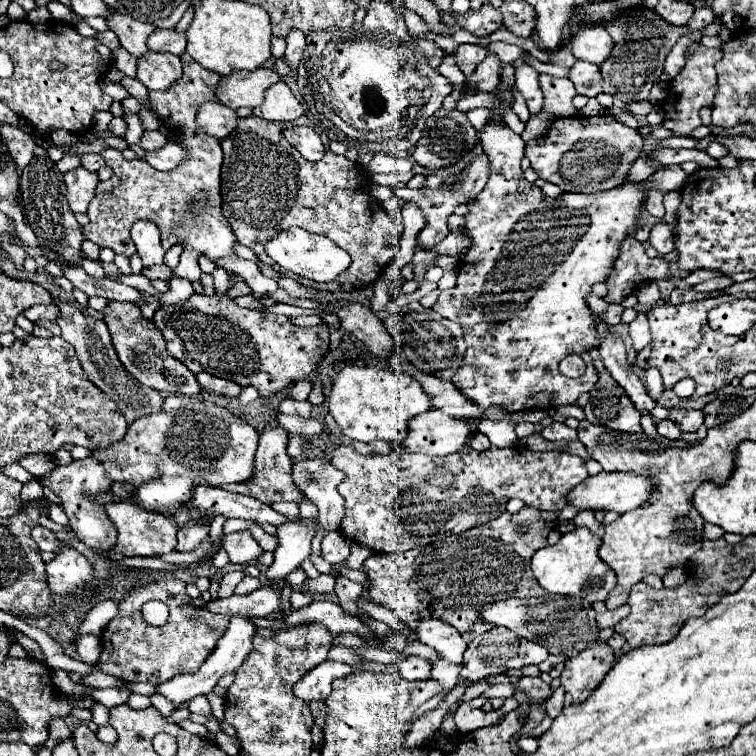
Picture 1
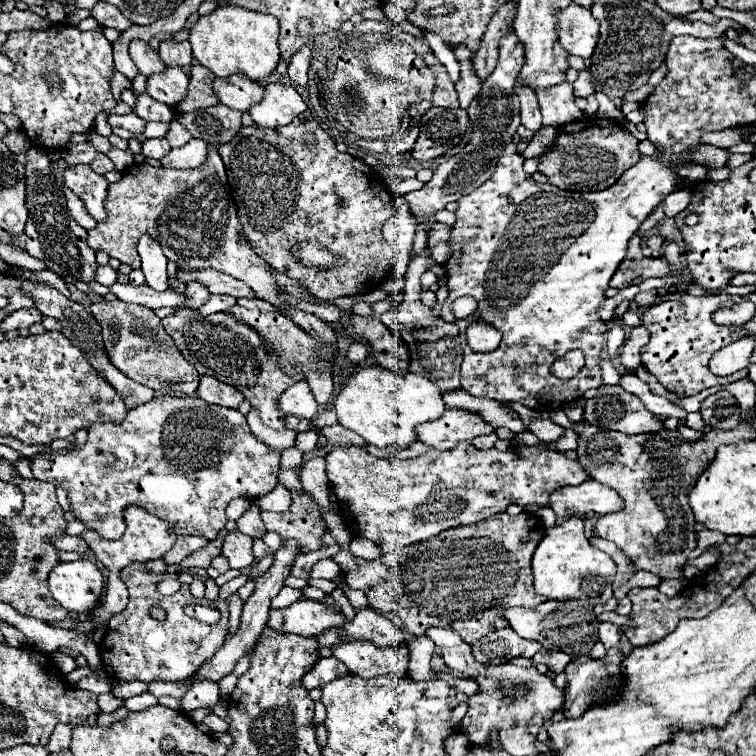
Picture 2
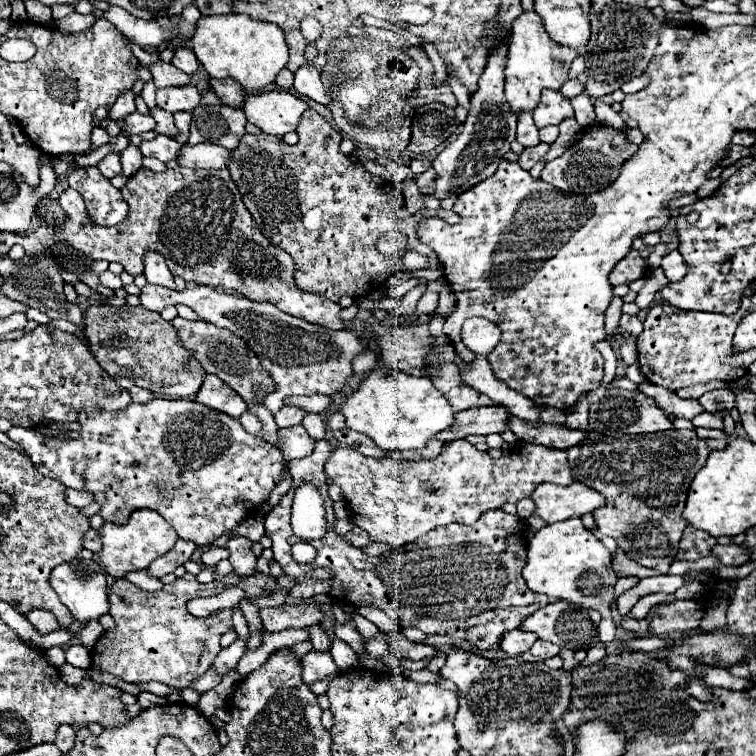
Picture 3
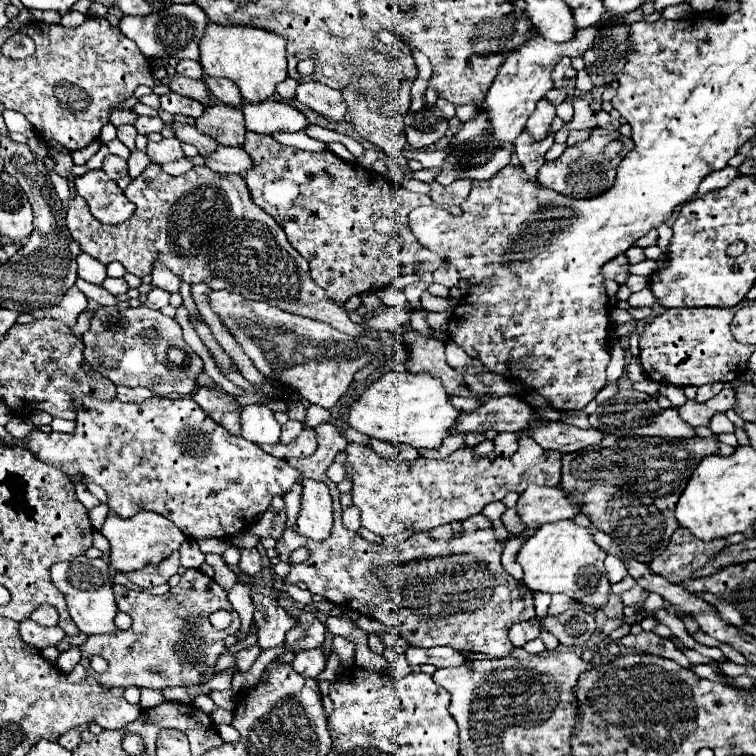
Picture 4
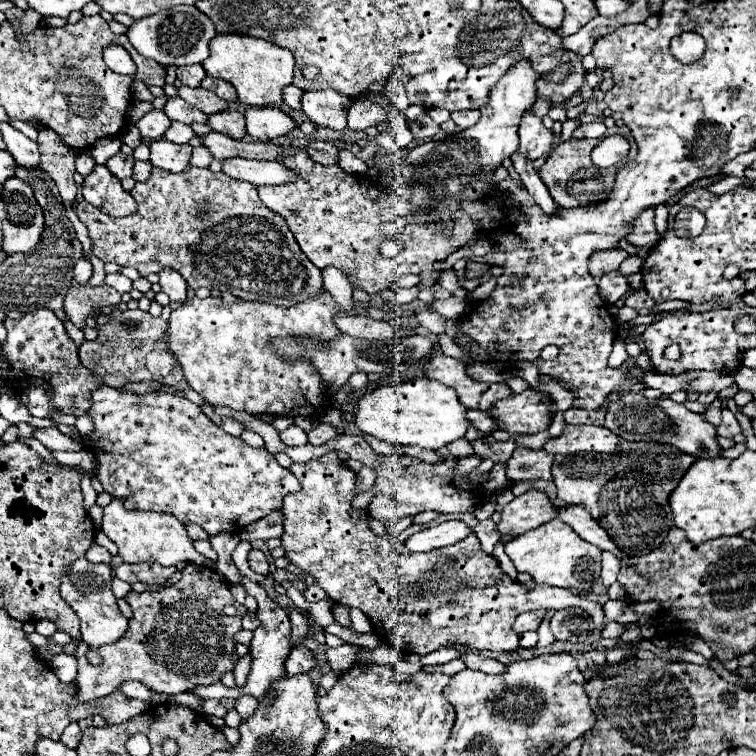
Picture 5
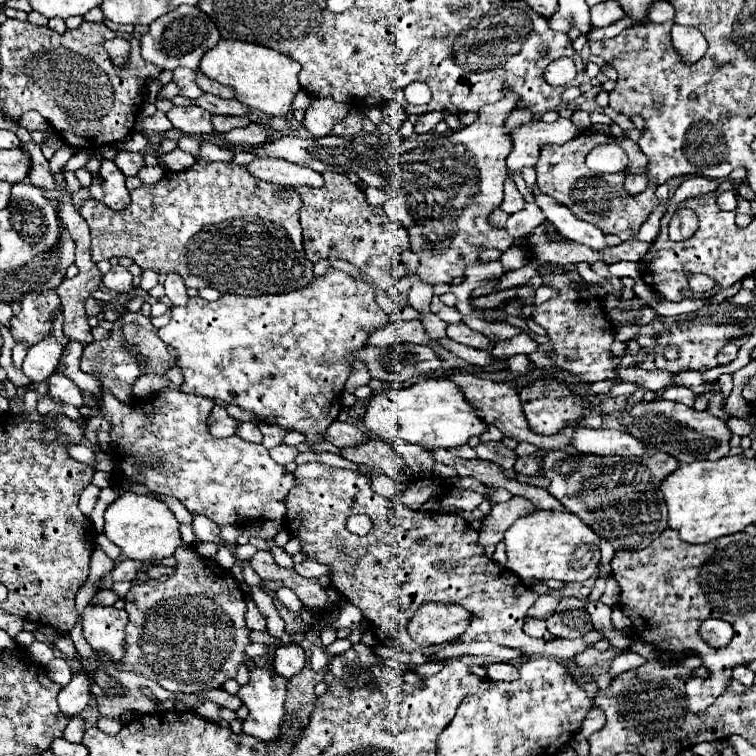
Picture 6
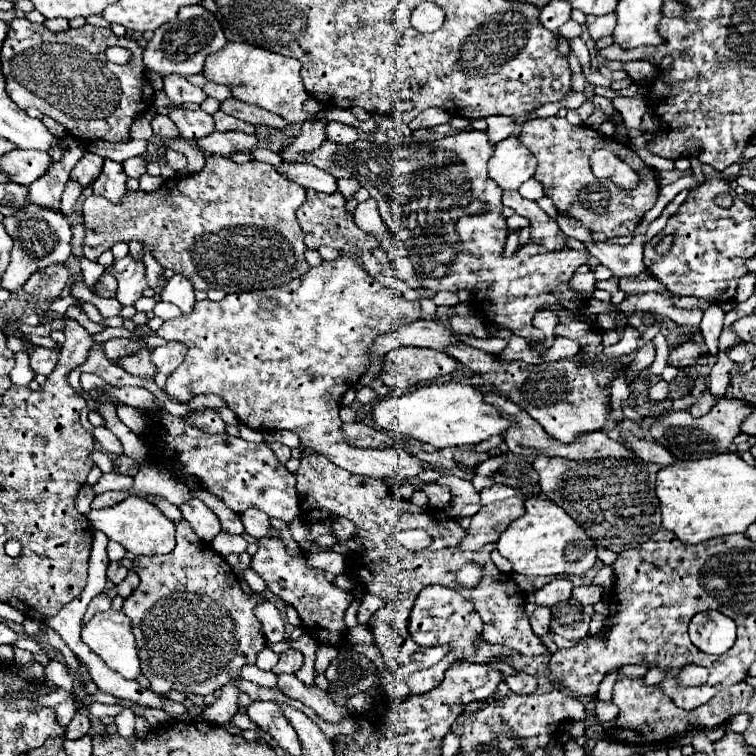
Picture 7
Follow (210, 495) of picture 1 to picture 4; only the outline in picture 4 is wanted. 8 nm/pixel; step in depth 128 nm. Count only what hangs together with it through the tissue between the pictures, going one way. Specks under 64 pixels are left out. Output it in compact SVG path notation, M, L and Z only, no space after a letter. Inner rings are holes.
M332 420L316 426L316 432L320 436L318 450L308 458L290 458L288 464L298 468L304 478L324 482L330 488L334 500L334 530L324 542L300 536L294 530L294 522L300 514L302 486L296 484L292 492L284 494L290 524L276 542L276 550L278 558L290 564L286 582L306 582L312 594L320 594L336 606L346 606L382 622L386 628L398 630L410 646L450 646L458 652L484 652L492 658L508 656L514 646L506 634L514 622L534 618L534 604L530 592L502 568L502 546L496 542L488 518L474 514L462 522L450 522L428 532L412 534L396 548L376 544L376 568L366 568L364 538L344 528L340 492L336 482L326 476L326 470L334 464L336 454L348 440ZM420 542L430 542L432 546L426 548ZM298 548L308 548L310 556L300 564L292 564L290 556Z

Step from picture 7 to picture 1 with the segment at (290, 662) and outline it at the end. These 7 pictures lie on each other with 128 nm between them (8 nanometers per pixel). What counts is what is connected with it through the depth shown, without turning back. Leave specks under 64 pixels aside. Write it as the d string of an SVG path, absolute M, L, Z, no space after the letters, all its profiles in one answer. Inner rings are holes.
M324 660L316 668L312 668L312 672L308 672L302 680L296 682L294 694L304 700L324 700L330 694L332 680L348 676L350 672L352 668L348 664Z

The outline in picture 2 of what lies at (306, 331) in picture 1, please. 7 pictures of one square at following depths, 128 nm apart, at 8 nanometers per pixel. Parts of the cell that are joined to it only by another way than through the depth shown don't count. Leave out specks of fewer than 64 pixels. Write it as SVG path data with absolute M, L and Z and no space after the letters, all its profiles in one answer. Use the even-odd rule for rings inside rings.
M178 308L172 316L164 318L162 324L166 332L174 338L184 358L192 366L196 366L196 370L202 376L204 374L214 376L220 382L230 384L244 394L244 398L252 404L252 410L246 416L250 430L260 440L266 440L266 444L278 448L278 452L294 444L296 432L288 432L288 428L284 428L284 416L278 410L278 396L296 380L292 380L292 376L284 376L284 372L276 368L276 360L272 360L272 352L264 348L256 332L244 328L244 324L236 324L236 320L232 320L232 316L228 314L200 316L188 308ZM252 500L252 506L248 510L248 518L238 518L236 524L238 524L238 530L242 534L248 534L250 538L258 538L258 528L256 528L256 516L258 516L258 504Z

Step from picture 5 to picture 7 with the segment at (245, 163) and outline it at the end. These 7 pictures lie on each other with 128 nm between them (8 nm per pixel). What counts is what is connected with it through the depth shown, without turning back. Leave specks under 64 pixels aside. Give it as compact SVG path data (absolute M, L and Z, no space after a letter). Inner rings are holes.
M304 162L304 164L280 164L276 170L306 190L316 190L316 192L324 192L324 194L334 194L338 190L338 184L336 184L338 180L330 172L314 168L308 162Z

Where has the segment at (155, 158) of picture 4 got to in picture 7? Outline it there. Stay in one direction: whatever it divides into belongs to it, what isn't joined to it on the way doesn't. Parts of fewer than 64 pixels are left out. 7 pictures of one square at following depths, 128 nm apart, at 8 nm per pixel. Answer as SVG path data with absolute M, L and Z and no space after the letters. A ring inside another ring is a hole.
M170 148L166 150L164 160L166 160L166 164L168 164L172 170L176 170L176 172L180 172L180 170L186 166L186 156L180 154L180 152L176 152L176 150L170 150Z

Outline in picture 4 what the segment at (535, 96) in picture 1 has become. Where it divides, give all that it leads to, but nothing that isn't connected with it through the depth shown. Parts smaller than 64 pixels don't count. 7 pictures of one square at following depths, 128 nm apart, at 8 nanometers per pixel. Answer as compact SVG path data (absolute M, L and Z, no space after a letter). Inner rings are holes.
M522 132L522 134L516 138L516 142L514 142L514 146L516 146L516 156L518 156L520 166L522 166L522 170L526 172L526 176L528 176L530 182L538 184L538 180L536 180L538 170L540 170L540 166L546 162L546 160L544 160L544 154L550 150L552 144L554 144L554 138L536 142L536 140L532 140L532 136L528 136L526 132Z

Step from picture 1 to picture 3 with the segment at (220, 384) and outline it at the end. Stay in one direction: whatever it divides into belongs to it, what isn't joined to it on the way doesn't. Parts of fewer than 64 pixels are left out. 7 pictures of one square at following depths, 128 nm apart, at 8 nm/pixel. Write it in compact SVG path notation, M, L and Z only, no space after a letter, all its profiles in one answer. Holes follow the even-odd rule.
M206 374L204 384L194 396L194 400L212 410L224 412L230 418L240 418L246 412L246 402L232 388L228 388L228 384L224 384L218 376L212 374Z

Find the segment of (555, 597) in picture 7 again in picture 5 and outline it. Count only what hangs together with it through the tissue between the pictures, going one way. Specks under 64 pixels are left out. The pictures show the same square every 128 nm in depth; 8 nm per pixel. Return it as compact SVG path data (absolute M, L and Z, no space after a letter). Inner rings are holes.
M544 608L524 612L524 614L520 614L520 616L516 618L516 622L514 622L514 630L516 630L518 634L522 634L522 632L526 632L526 630L536 630L538 624L544 620L546 614L548 614L548 610L544 610Z

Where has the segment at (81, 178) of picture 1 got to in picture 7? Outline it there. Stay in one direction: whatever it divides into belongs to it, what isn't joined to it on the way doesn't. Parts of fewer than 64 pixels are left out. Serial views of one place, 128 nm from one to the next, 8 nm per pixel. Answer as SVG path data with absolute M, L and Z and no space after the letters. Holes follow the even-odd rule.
M104 160L104 168L92 184L92 190L94 194L104 196L110 202L120 202L120 198L126 194L126 180L128 176L124 176L124 168L120 162Z

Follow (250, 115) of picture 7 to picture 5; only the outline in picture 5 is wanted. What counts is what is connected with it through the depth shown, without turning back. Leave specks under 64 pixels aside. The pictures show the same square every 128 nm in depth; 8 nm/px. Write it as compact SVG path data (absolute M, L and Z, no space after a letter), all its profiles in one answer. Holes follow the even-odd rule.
M182 86L178 90L178 96L182 100L186 100L188 104L196 106L198 110L202 110L204 114L214 114L214 112L222 112L222 110L228 110L228 104L218 98L214 92L210 90L204 90L204 88L188 88L188 86Z

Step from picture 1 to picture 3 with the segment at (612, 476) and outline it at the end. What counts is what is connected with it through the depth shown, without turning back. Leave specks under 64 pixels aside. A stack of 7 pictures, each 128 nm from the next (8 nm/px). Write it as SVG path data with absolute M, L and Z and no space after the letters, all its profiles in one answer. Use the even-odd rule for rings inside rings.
M572 482L568 486L556 486L556 484L538 484L536 490L532 492L532 500L534 500L534 516L542 518L546 524L554 524L554 522L562 522L566 518L572 516L584 516L588 512L594 512L594 508L600 508L600 504L604 504L604 496L598 496L596 490L584 486L582 482Z

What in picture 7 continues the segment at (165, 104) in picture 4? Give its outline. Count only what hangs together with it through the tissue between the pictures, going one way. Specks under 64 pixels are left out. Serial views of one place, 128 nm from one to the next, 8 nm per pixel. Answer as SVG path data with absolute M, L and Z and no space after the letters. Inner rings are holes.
M176 108L170 112L172 122L178 126L180 136L186 140L196 140L214 132L214 120L200 108Z

